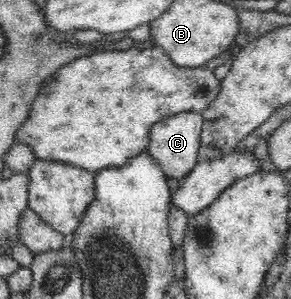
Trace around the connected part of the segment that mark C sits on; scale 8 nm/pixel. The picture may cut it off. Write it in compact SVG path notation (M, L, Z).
M197 111L175 113L169 119L157 121L155 127L149 131L148 154L154 158L157 165L167 177L173 177L181 182L189 171L199 162L199 147L201 147L201 131L203 131L203 117Z

